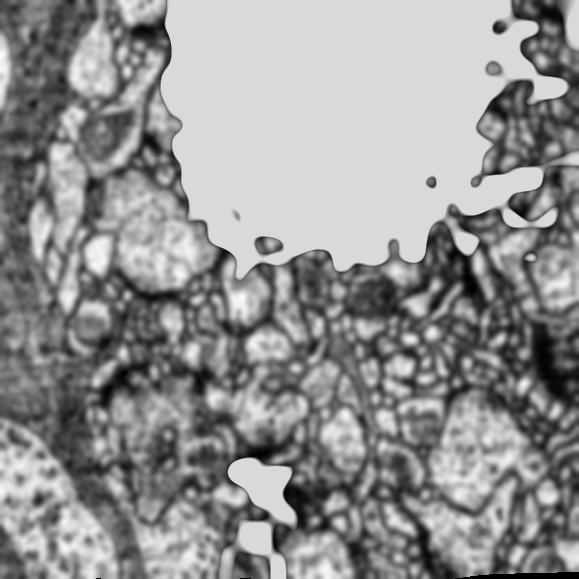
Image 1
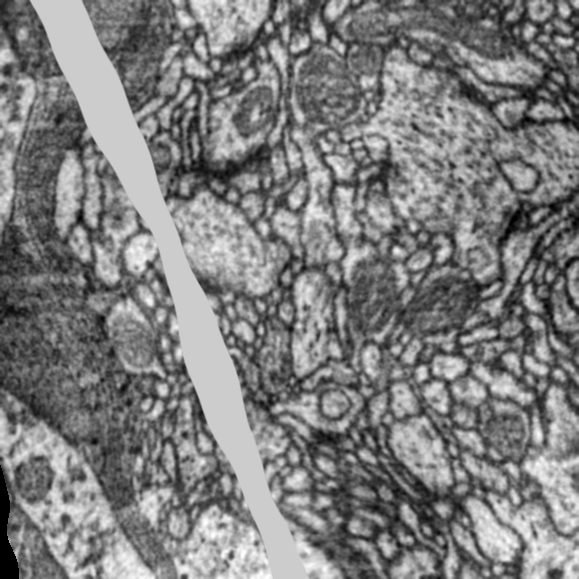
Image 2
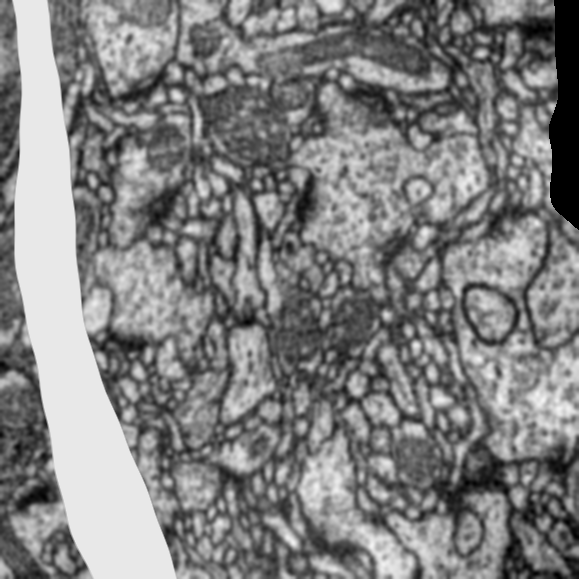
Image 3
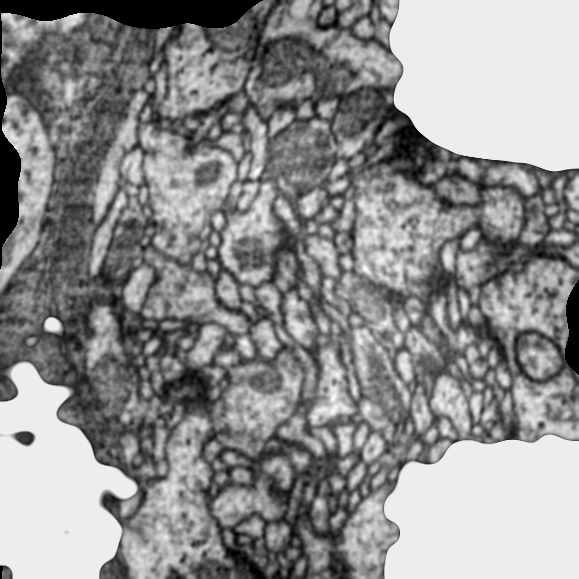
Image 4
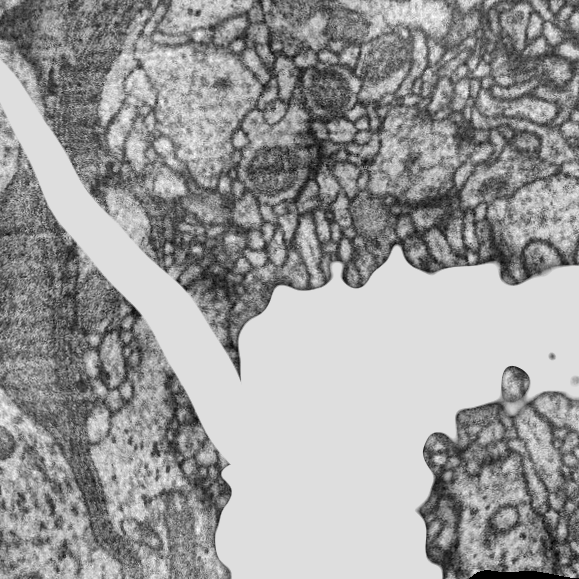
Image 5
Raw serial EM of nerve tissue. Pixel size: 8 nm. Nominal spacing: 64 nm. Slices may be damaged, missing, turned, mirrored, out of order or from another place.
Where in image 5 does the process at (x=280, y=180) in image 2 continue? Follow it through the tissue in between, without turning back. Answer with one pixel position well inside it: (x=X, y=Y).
(x=274, y=112)

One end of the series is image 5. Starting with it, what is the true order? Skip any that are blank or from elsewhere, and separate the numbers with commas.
5, 4, 3, 2, 1

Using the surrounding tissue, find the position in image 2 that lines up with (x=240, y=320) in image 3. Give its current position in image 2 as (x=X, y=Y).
(x=312, y=273)

